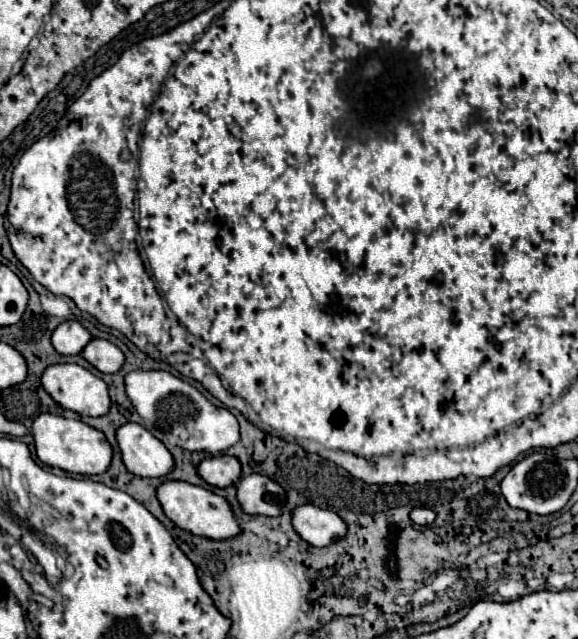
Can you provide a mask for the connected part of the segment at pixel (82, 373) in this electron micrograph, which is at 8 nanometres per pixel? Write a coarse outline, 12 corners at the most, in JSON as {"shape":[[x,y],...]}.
{"shape":[[51,365],[43,387],[65,409],[101,417],[107,383],[79,365]]}

